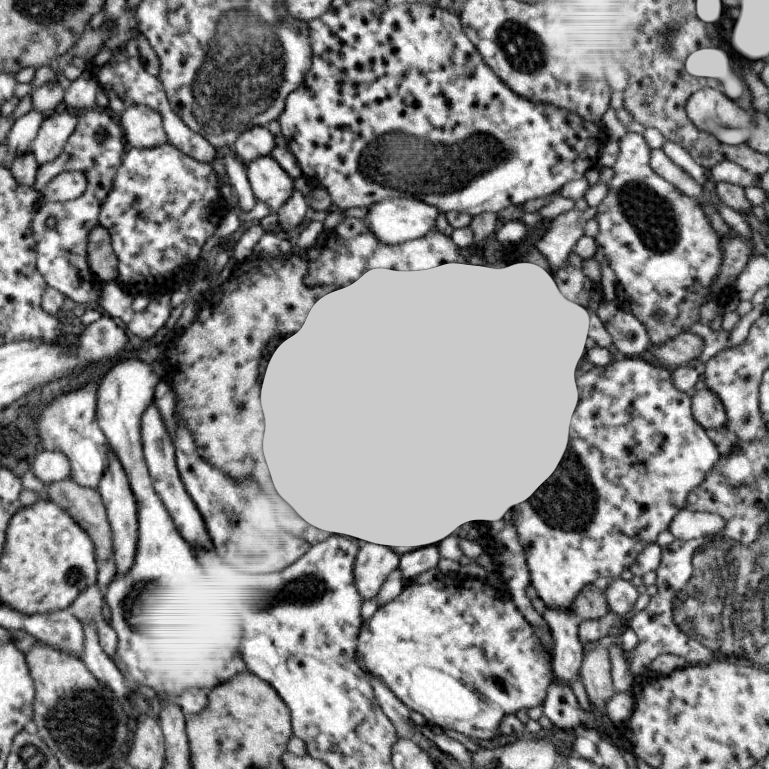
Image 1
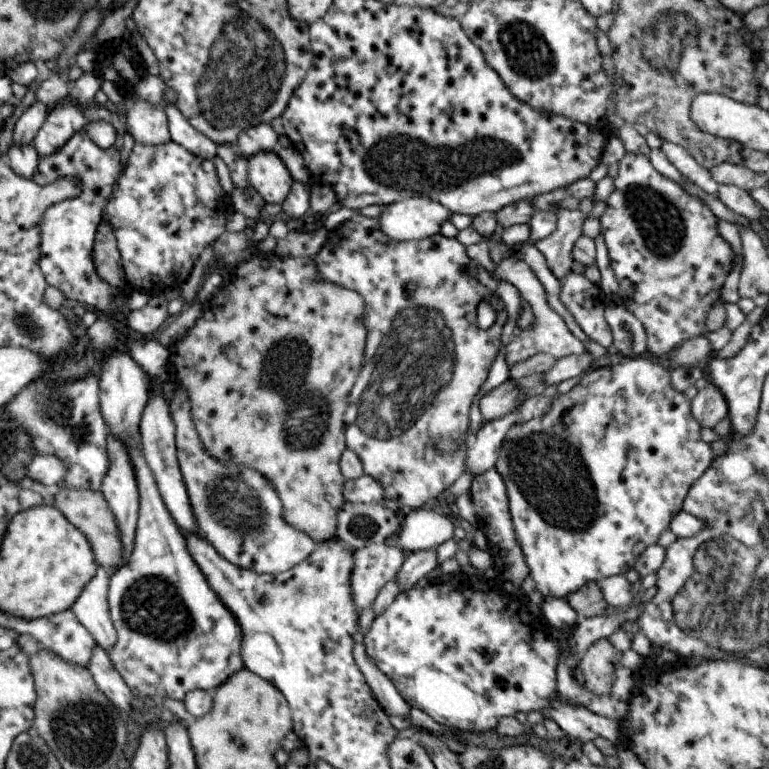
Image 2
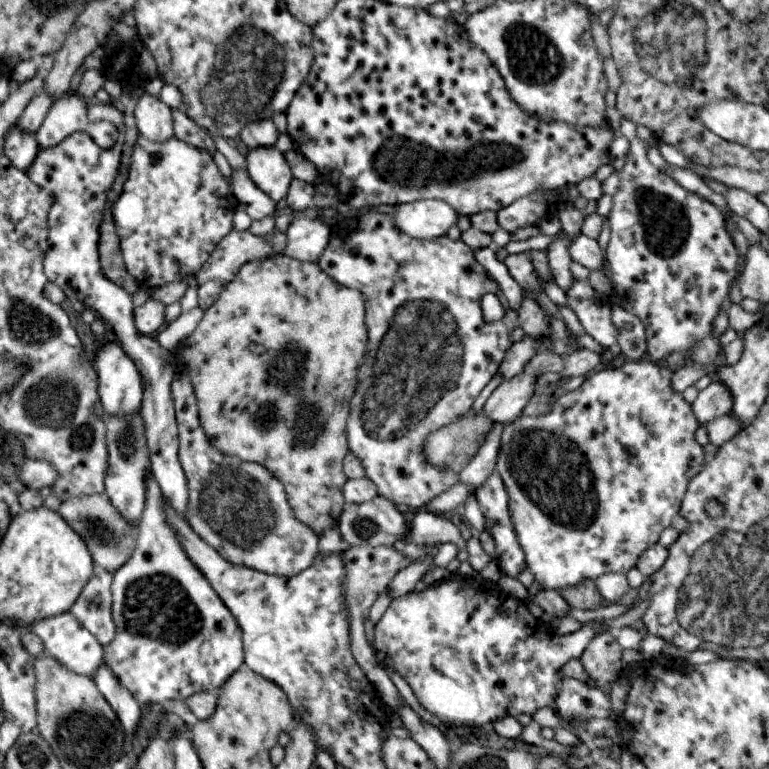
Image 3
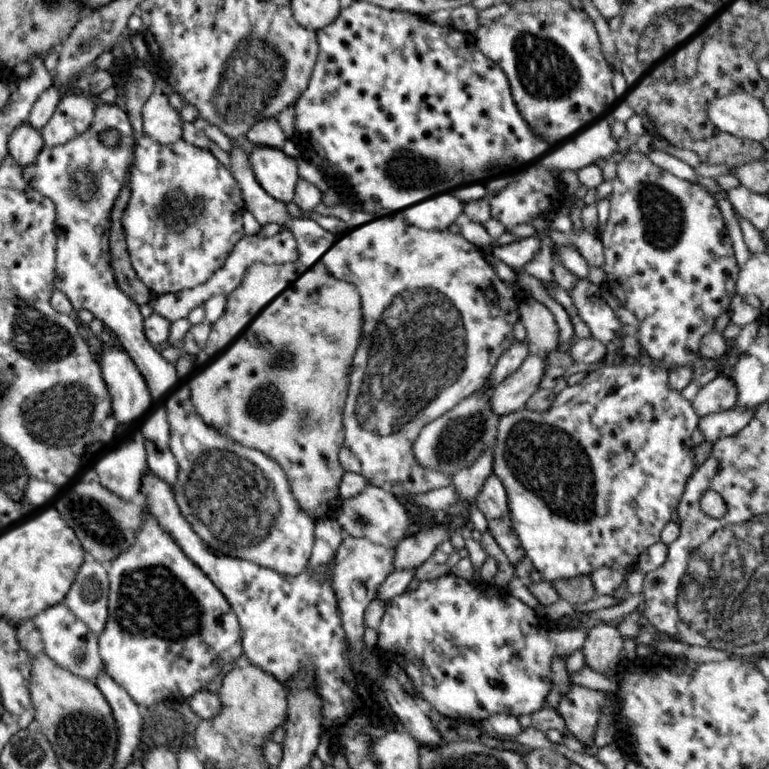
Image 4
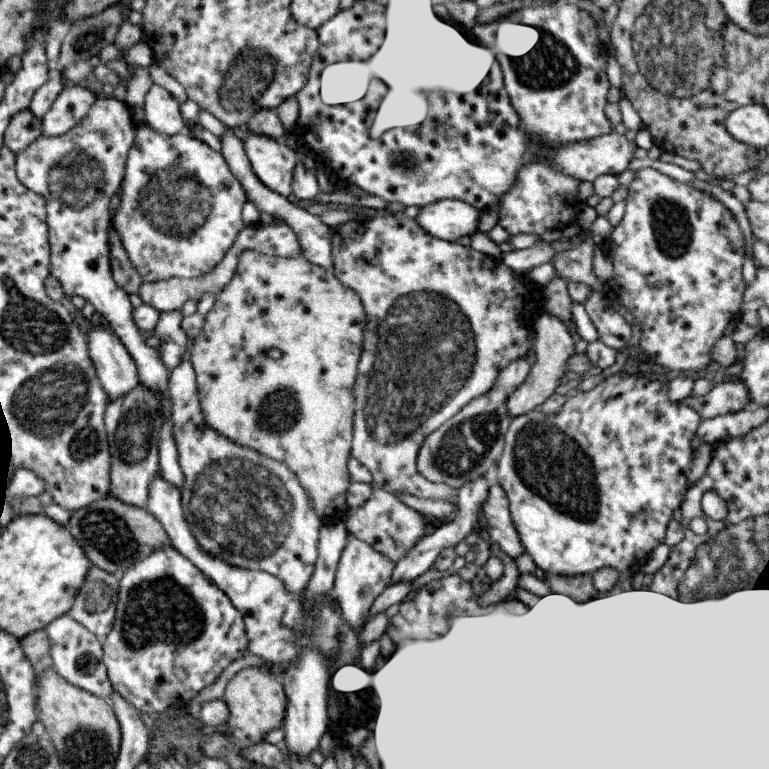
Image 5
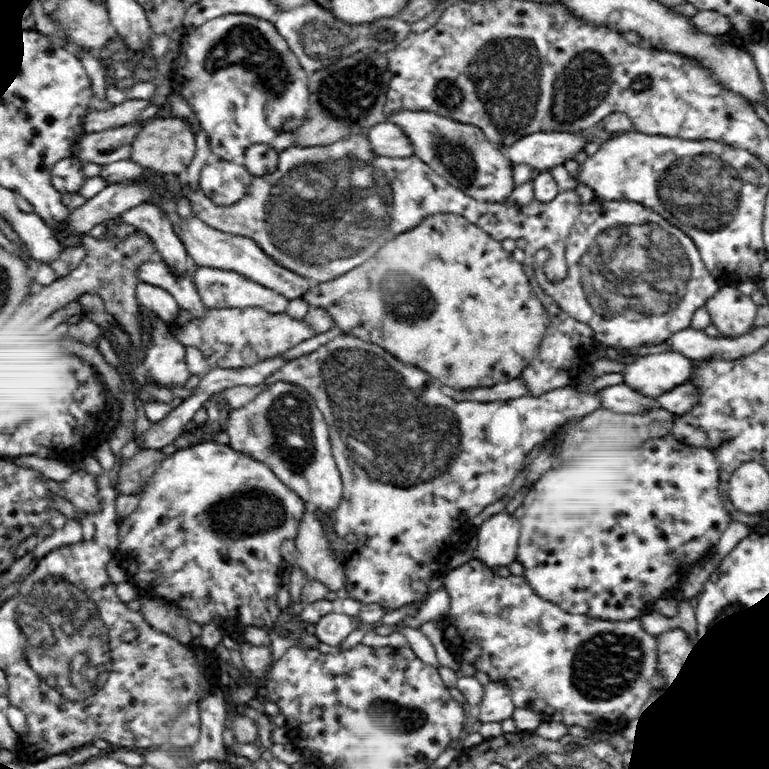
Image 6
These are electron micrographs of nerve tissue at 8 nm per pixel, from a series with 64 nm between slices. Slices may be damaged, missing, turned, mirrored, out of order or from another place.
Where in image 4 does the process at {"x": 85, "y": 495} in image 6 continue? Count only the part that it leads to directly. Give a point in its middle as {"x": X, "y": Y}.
{"x": 603, "y": 645}

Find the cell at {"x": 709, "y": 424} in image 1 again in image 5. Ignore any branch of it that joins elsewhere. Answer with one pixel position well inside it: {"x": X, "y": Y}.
{"x": 728, "y": 397}

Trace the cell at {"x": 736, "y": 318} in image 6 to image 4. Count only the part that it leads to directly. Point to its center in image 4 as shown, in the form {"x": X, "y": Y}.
{"x": 162, "y": 124}

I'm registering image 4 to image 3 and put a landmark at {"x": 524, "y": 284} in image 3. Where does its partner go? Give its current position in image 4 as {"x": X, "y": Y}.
{"x": 519, "y": 276}

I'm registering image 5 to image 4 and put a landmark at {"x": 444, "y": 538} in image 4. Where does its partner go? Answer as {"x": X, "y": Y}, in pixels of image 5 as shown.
{"x": 447, "y": 543}

